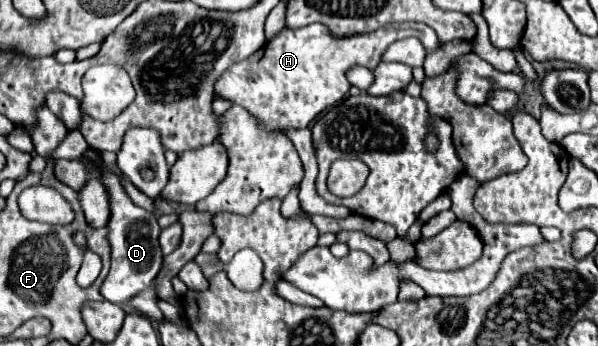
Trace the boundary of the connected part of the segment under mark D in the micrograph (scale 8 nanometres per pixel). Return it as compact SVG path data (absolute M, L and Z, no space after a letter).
M98 170L96 178L104 184L104 188L108 190L108 198L110 198L110 206L112 206L112 216L108 218L108 242L112 248L112 266L110 272L104 280L104 284L100 286L100 294L114 304L124 304L130 298L134 298L136 294L140 294L142 290L146 290L154 278L158 276L160 268L162 268L162 252L160 252L160 244L158 244L158 236L160 236L160 226L156 222L156 216L150 214L144 208L138 208L130 196L124 190L124 176L122 174L114 174L110 170Z

